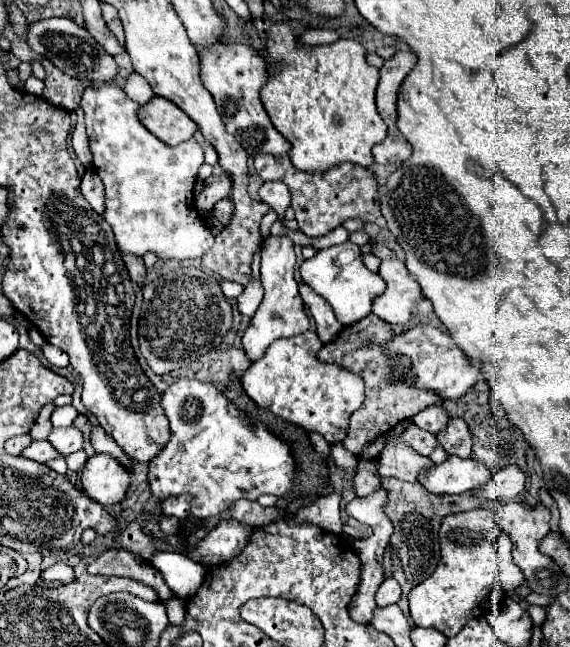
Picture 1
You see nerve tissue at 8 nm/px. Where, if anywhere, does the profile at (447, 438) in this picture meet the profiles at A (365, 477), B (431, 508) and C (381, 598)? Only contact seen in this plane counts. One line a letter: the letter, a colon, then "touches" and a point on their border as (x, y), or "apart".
A: apart
B: apart
C: apart

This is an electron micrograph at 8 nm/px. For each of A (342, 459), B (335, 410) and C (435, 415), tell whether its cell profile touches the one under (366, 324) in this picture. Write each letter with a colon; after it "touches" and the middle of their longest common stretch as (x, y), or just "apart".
A: touches (349, 451)
B: touches (353, 373)
C: touches (425, 408)

